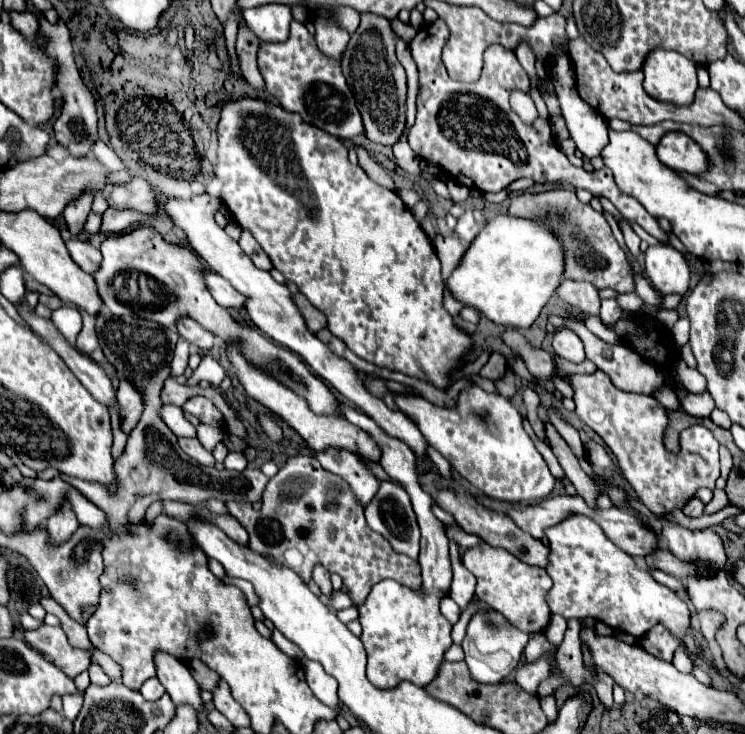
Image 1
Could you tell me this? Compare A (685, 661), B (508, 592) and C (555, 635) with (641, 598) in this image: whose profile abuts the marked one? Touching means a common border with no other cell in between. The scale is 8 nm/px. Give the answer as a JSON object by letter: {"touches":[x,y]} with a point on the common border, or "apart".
{"A":{"touches":[685,650]},"B":{"touches":[548,591]},"C":{"touches":[560,615]}}

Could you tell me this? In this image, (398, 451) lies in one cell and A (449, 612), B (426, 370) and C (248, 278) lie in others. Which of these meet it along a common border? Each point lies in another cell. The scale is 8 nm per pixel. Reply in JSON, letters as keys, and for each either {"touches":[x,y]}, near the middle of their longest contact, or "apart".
{"A":{"touches":[442,613]},"B":"apart","C":{"touches":[381,428]}}

